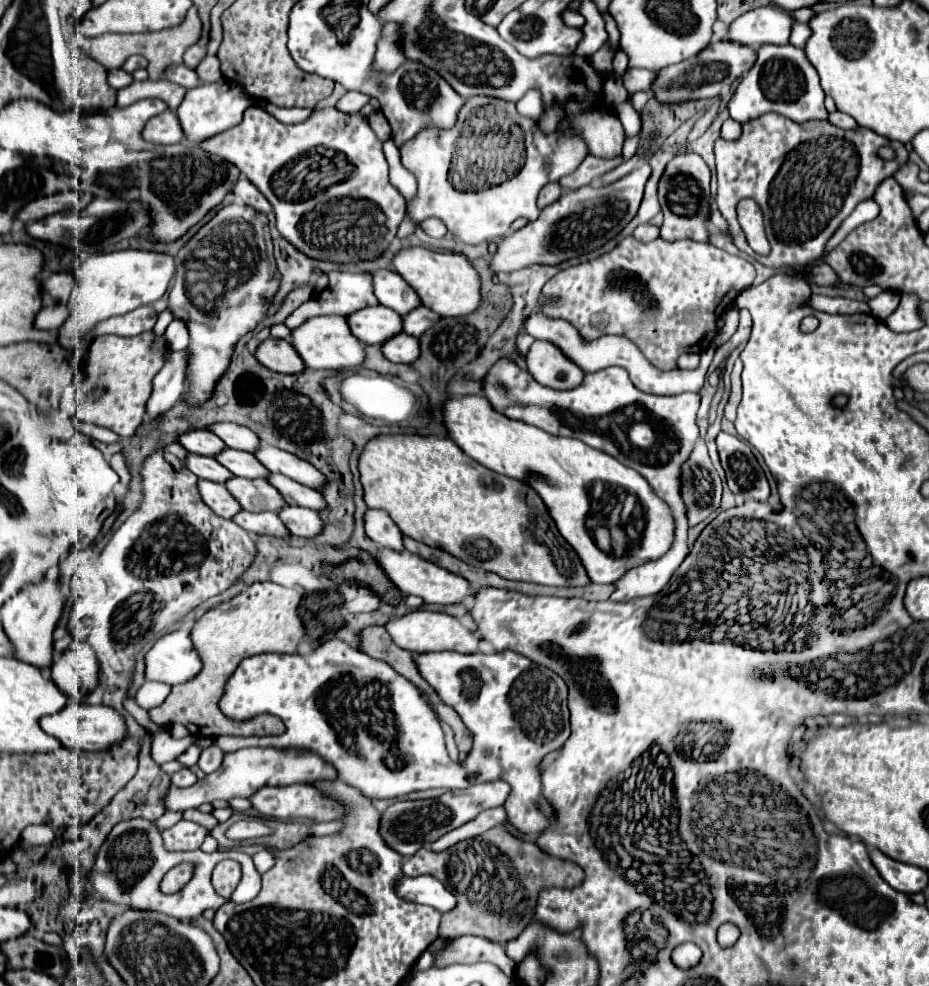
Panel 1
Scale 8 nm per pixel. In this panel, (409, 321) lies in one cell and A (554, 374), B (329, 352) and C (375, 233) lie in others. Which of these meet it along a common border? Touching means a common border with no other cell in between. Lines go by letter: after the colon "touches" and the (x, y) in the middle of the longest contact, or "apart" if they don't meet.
A: apart
B: apart
C: apart

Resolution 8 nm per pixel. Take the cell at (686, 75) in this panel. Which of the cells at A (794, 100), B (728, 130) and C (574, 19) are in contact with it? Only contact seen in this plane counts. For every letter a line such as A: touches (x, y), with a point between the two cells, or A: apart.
A: touches (753, 64)
B: apart
C: apart

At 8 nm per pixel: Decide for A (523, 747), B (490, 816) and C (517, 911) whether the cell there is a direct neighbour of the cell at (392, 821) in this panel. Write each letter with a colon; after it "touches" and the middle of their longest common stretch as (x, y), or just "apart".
A: touches (507, 783)
B: touches (464, 823)
C: touches (416, 851)

